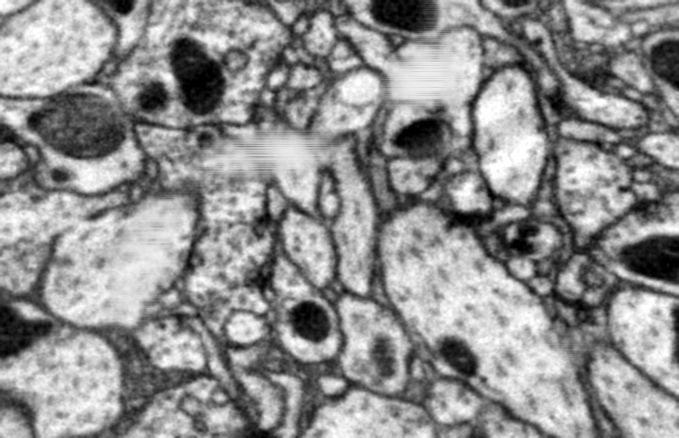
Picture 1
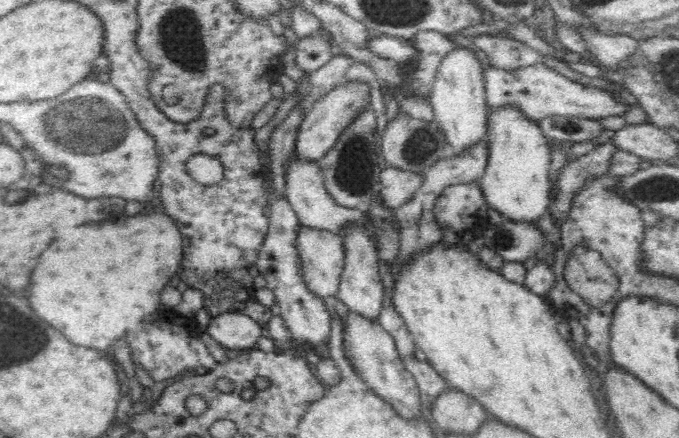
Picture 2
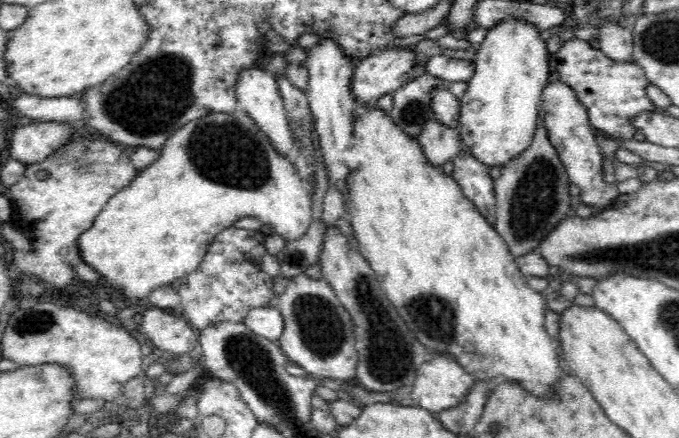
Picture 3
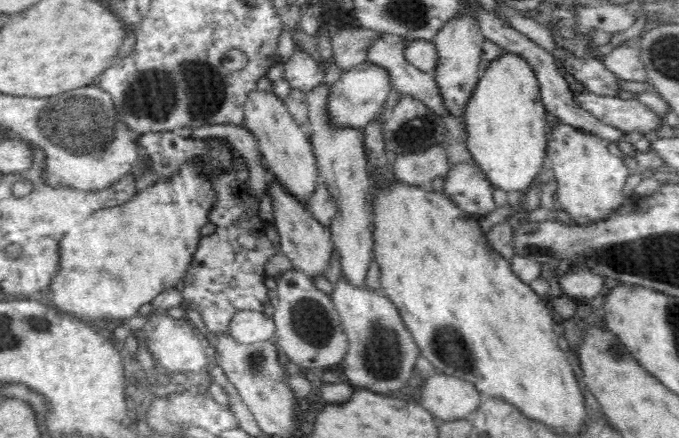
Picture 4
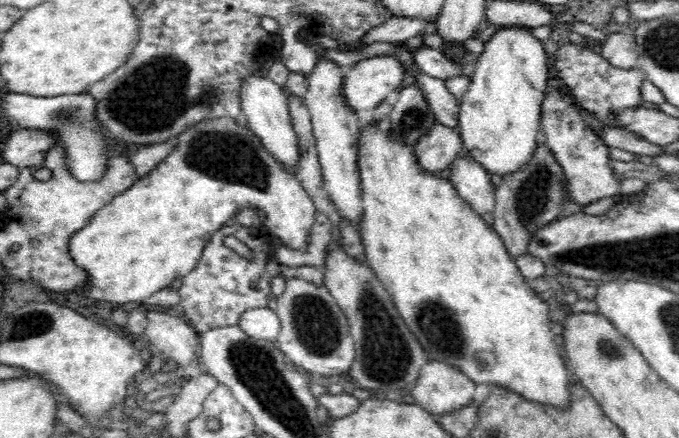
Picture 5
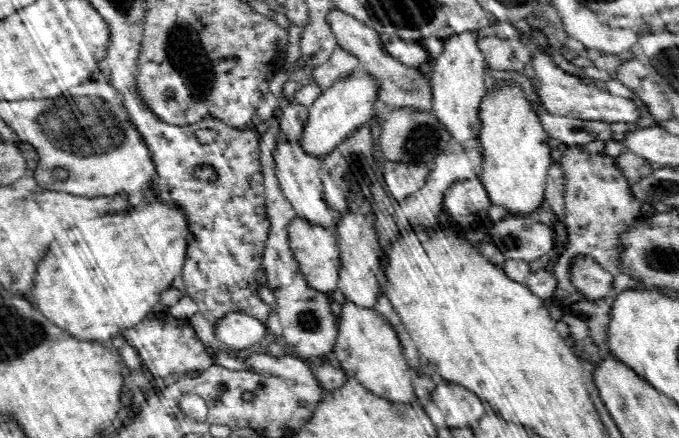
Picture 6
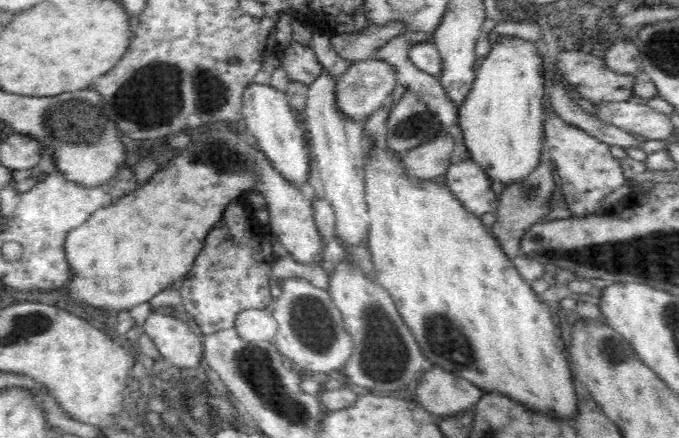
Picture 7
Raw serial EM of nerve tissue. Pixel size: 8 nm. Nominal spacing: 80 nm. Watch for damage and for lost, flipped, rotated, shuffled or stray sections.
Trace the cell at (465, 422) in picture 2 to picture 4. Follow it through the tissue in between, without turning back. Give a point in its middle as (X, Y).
(450, 399)

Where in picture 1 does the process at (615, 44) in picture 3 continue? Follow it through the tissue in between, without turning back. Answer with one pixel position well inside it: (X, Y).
(629, 66)

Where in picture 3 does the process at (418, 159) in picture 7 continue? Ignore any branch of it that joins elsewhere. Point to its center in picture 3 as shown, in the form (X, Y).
(440, 144)

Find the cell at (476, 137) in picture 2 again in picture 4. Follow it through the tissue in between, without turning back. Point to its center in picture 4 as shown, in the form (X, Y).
(459, 44)

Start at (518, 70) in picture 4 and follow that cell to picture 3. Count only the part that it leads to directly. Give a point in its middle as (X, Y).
(499, 113)

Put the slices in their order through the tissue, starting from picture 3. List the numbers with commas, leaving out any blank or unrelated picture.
3, 5, 7, 4, 1, 6, 2

